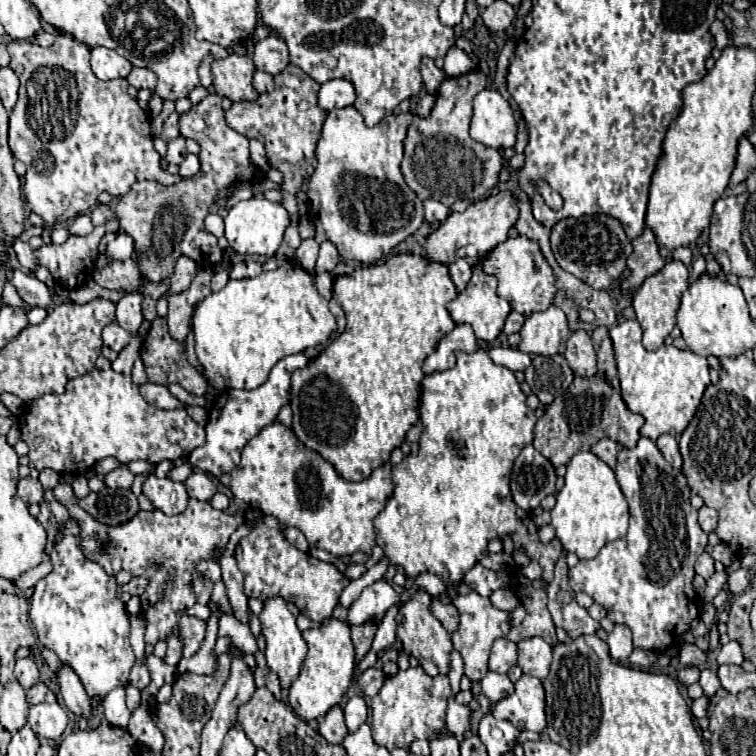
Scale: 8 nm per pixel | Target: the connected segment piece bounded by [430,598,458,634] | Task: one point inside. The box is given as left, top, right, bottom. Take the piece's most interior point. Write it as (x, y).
(446, 613)

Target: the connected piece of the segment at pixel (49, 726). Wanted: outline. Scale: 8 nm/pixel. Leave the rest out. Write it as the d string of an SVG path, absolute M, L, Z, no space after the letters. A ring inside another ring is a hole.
M54 702L54 704L36 704L30 708L28 724L34 730L34 734L50 740L58 740L68 724L68 714L64 708Z

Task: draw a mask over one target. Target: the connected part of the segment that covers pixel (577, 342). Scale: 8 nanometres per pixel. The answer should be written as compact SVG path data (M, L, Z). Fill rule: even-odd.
M574 330L566 342L564 358L576 376L594 376L596 370L596 352L586 330Z

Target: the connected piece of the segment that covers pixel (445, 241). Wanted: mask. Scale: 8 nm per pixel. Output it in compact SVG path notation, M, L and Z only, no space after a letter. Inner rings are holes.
M510 190L492 194L484 200L470 204L462 214L452 212L448 216L448 220L442 222L440 228L428 236L428 240L424 244L426 258L430 262L442 262L442 264L452 264L458 258L466 258L474 264L478 254L484 254L492 248L496 248L500 242L504 242L508 238L508 232L516 224L516 220L518 220L516 194Z

